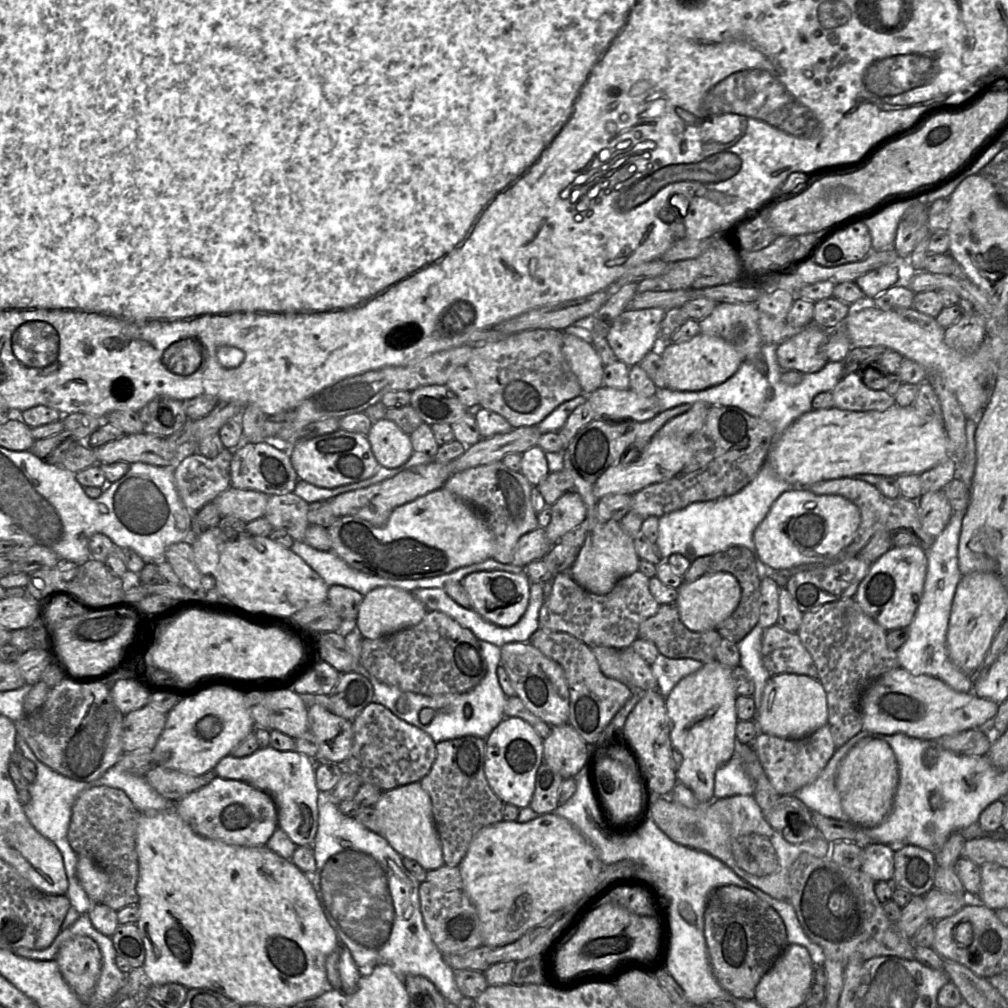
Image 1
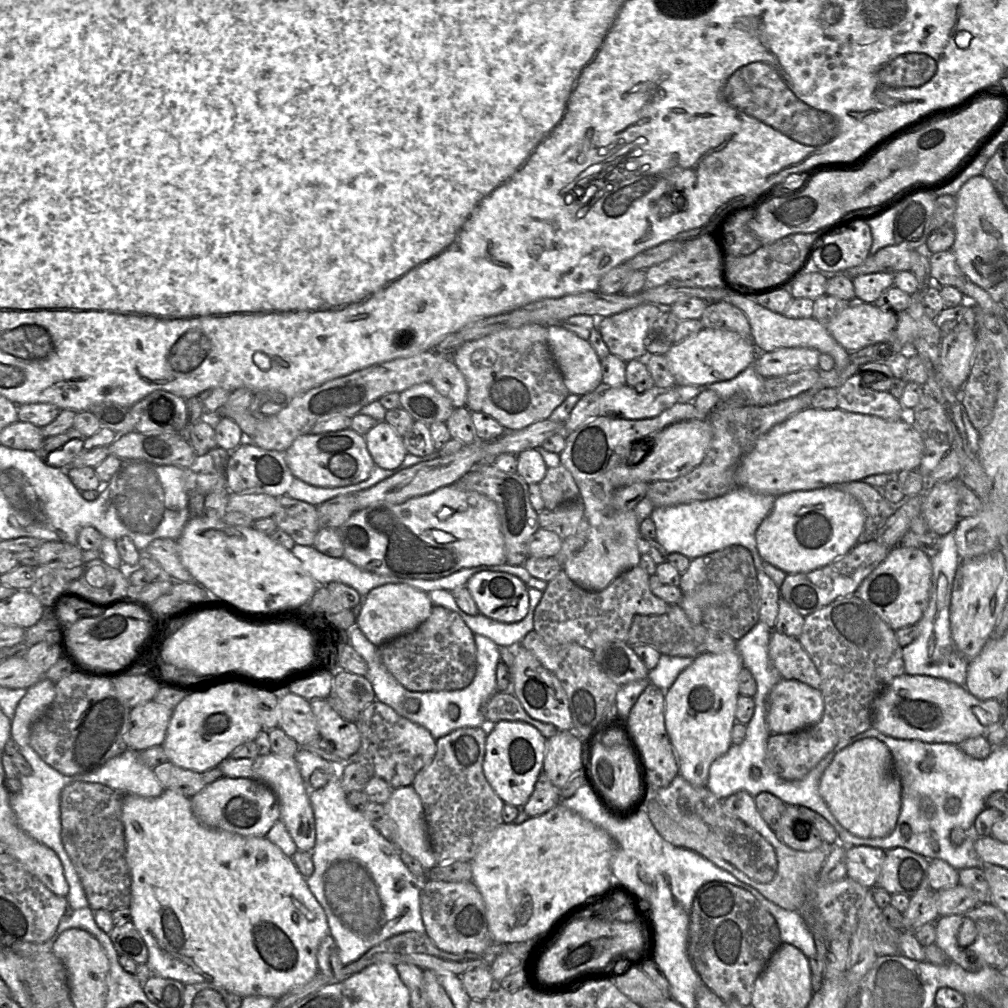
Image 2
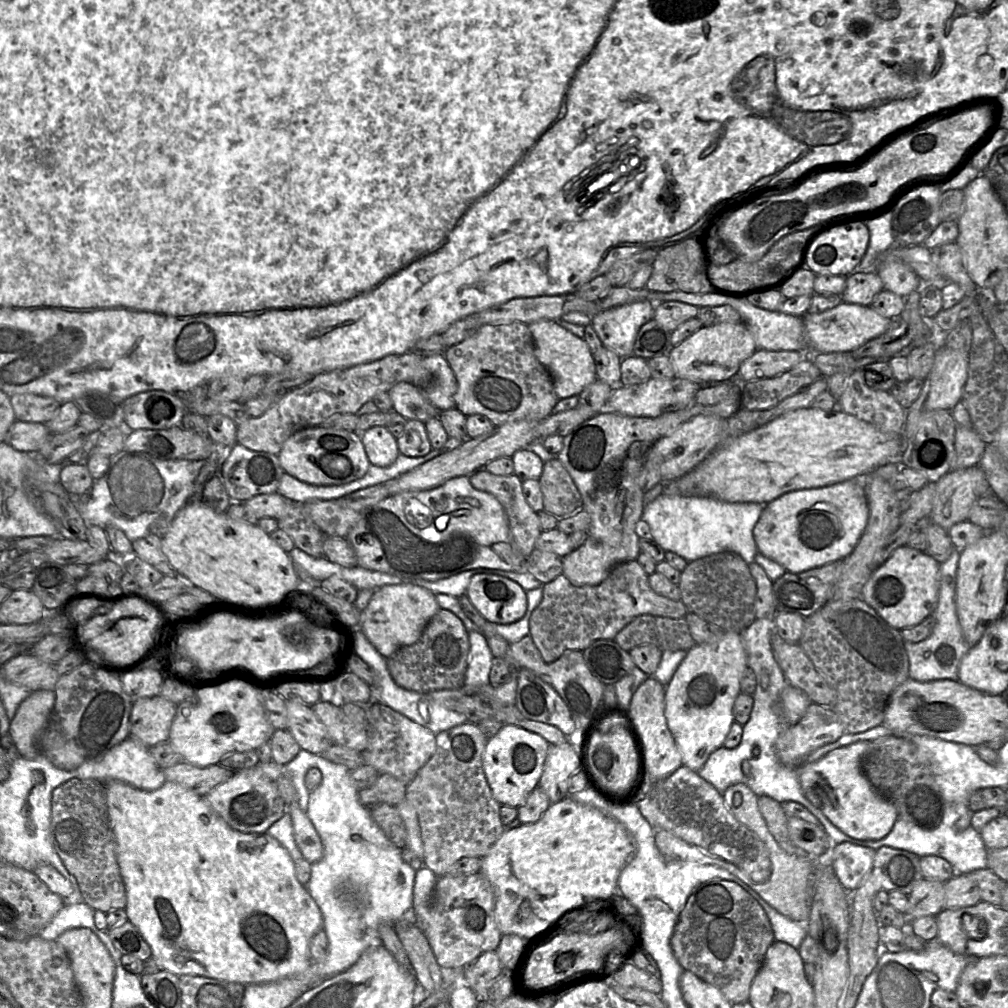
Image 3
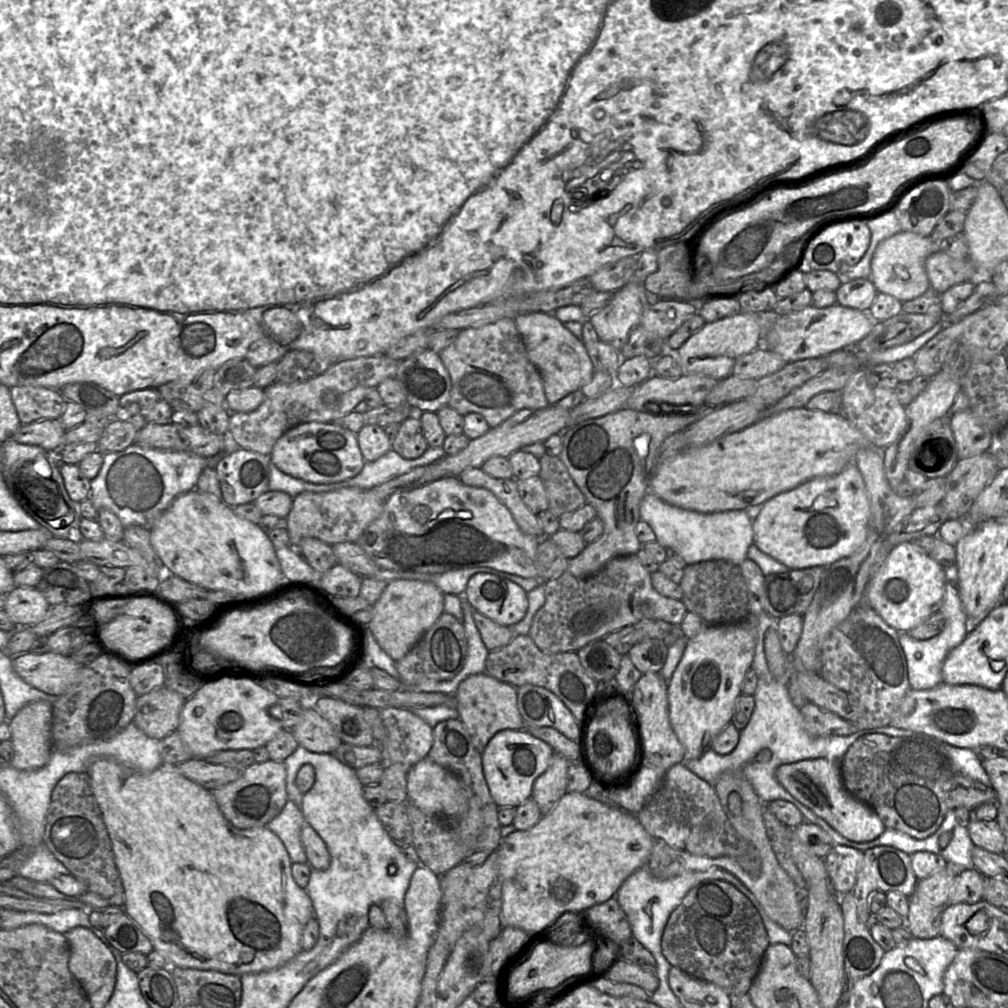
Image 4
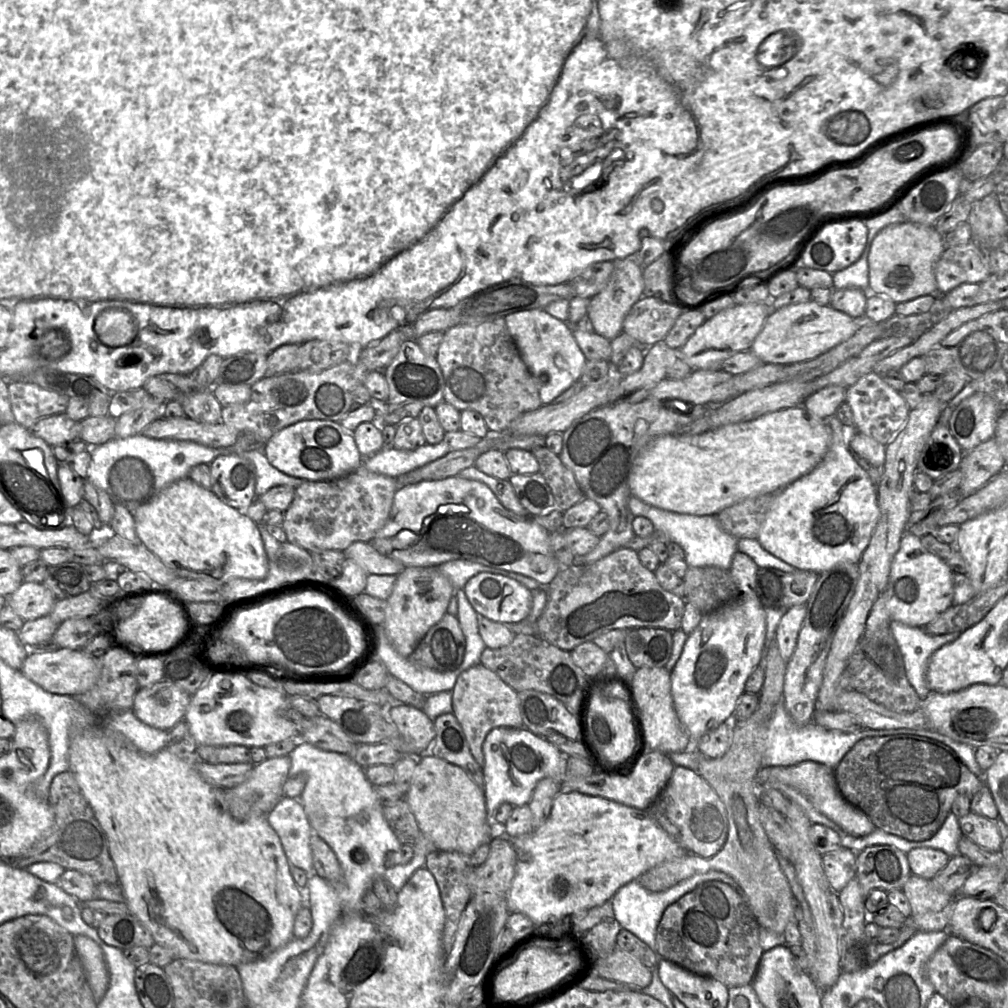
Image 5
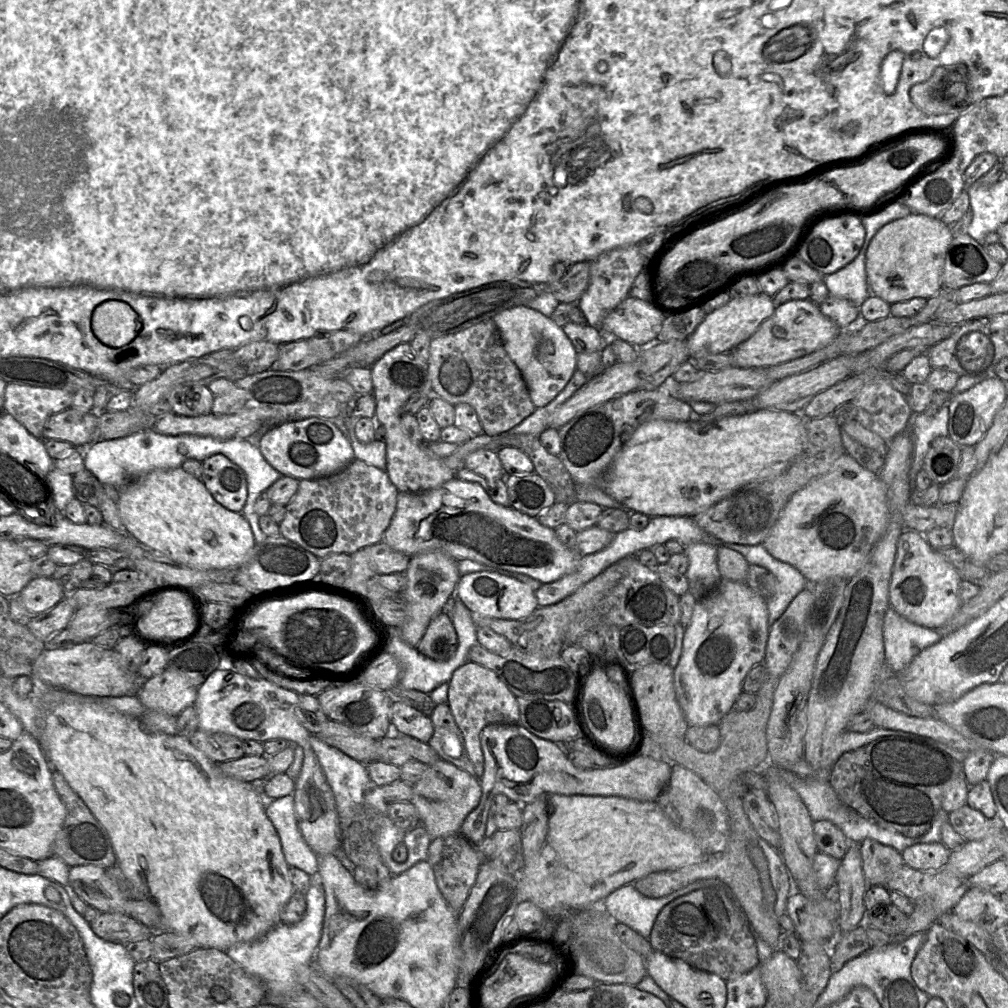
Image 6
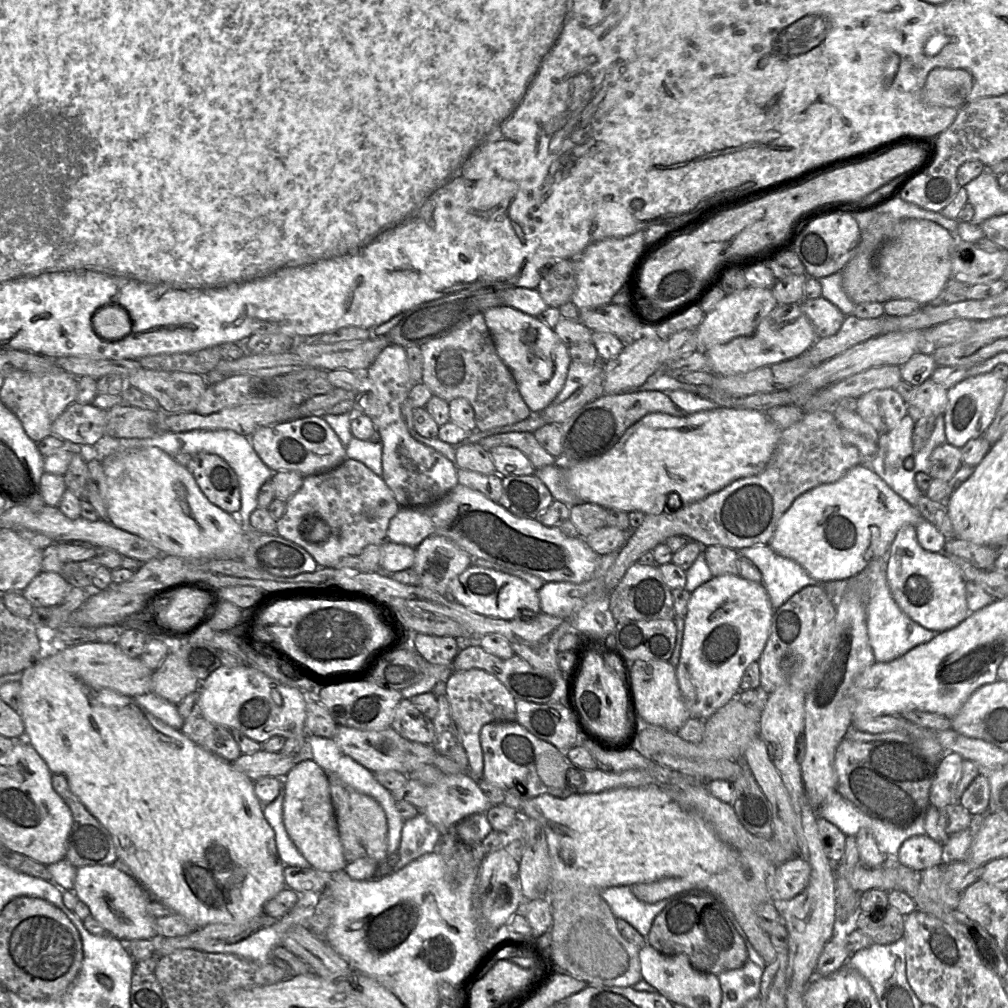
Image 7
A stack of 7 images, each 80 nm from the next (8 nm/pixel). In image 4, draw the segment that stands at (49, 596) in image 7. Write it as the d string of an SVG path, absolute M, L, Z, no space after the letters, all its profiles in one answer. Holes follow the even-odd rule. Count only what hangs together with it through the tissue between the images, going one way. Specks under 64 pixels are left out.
M14 587L8 594L4 610L17 627L41 622L51 605L36 587Z

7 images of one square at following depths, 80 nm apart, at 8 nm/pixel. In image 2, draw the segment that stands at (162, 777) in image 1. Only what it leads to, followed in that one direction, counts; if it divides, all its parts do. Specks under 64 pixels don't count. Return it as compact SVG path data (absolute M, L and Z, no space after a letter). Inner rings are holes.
M171 762L157 766L153 771L164 790L172 790L189 798L224 776L219 767L198 773L180 768Z

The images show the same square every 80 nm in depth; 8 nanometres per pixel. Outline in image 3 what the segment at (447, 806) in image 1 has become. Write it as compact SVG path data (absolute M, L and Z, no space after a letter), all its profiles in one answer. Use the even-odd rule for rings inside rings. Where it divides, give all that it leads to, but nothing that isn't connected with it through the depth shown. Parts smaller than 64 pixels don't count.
M466 722L436 734L436 751L407 784L405 799L414 807L423 843L423 866L437 877L446 874L448 868L463 857L483 858L504 832L499 810L483 771L483 752L487 738L477 724Z

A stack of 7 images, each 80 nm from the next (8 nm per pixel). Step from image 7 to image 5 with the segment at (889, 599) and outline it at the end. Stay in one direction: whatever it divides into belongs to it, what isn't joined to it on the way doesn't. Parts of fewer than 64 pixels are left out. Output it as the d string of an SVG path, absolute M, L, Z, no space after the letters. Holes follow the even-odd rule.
M891 620L889 628L901 651L910 685L922 698L930 693L926 671L931 655L945 644L955 641L961 632L933 635L921 627Z

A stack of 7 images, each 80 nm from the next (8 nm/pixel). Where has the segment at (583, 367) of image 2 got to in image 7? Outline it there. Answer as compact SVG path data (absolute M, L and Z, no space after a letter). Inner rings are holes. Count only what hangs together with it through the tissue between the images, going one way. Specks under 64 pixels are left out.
M507 305L487 309L484 319L497 353L512 372L519 392L532 413L548 407L562 390L572 359L568 345L539 318Z

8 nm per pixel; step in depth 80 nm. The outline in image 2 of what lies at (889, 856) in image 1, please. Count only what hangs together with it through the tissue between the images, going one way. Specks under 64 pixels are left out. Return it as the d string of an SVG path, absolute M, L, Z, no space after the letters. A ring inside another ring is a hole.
M848 846L846 850L847 877L859 884L873 888L876 885L885 850L871 846Z

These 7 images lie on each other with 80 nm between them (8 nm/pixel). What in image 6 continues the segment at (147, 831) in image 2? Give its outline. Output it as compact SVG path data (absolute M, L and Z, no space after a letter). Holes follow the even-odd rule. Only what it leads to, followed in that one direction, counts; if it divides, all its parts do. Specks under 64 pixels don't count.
M98 699L89 701L87 703L63 702L55 706L51 710L49 710L47 713L43 715L43 726L42 726L41 737L39 737L39 743L52 769L55 771L59 771L63 775L63 777L68 782L68 784L73 789L73 791L84 801L84 803L87 805L87 807L94 815L94 817L106 830L116 855L116 864L118 864L120 868L122 880L125 882L125 888L128 889L129 898L134 898L138 900L147 900L154 903L158 907L161 914L163 931L171 931L174 933L190 935L200 943L202 948L215 948L218 950L225 951L226 949L228 949L233 945L259 939L281 923L281 911L284 908L284 906L287 904L293 893L296 891L296 889L289 877L290 866L288 865L285 856L283 854L279 835L275 827L273 826L272 822L269 820L269 818L266 815L265 797L259 792L259 790L256 788L254 783L244 782L225 775L219 768L218 764L220 763L212 762L203 752L196 749L191 744L188 738L178 734L169 735L164 733L153 732L150 729L148 729L140 721L140 719L122 713L112 706L103 705L98 702Z

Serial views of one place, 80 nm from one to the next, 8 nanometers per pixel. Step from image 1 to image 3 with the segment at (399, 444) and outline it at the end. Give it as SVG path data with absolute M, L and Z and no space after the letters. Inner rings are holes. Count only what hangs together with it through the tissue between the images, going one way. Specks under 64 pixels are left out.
M374 426L361 433L361 441L370 464L387 467L399 455L396 438L385 426Z

